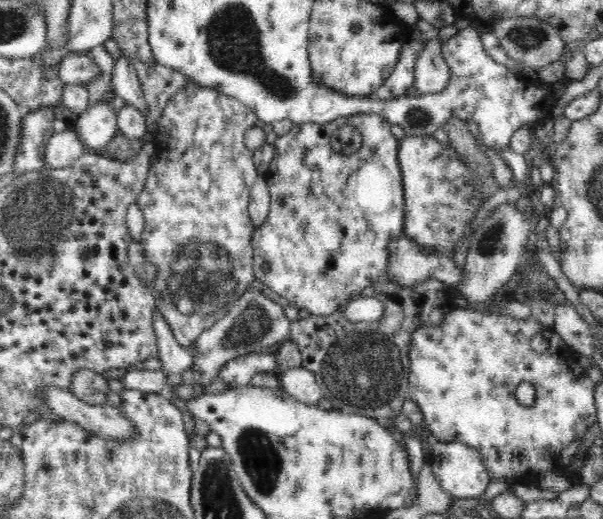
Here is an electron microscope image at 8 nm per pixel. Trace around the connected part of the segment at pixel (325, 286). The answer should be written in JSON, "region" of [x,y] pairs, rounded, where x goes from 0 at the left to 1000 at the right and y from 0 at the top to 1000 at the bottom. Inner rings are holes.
{"region":[[[582,220],[580,224],[564,225],[551,235],[537,237],[488,237],[488,243],[469,260],[461,260],[454,274],[456,293],[453,306],[441,331],[443,362],[448,376],[446,414],[439,428],[423,439],[420,449],[418,478],[418,505],[423,536],[428,536],[434,547],[444,551],[451,563],[459,570],[474,574],[479,586],[486,586],[496,597],[509,597],[512,607],[519,609],[544,609],[569,592],[579,578],[582,578],[590,563],[599,563],[617,551],[620,543],[638,538],[642,532],[642,513],[645,511],[645,482],[643,472],[653,459],[668,455],[672,430],[672,374],[668,368],[668,343],[658,306],[663,270],[658,268],[647,249],[648,237],[643,237],[627,220]],[[567,243],[587,243],[600,260],[602,272],[599,283],[582,297],[580,303],[559,301],[549,281],[549,262]]]}

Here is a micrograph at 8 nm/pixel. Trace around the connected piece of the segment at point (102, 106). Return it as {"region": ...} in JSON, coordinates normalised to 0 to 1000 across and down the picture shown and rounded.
{"region":[[[164,197],[129,227],[126,250],[143,281],[156,289],[172,285],[189,266],[189,258],[197,254],[192,231],[196,202],[194,197]]]}

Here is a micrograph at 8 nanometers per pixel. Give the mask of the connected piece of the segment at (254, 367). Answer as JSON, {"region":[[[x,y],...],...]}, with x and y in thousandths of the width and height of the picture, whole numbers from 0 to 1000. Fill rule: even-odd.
{"region":[[[458,672],[446,678],[418,678],[418,682],[408,682],[408,686],[398,686],[398,690],[388,690],[368,705],[363,713],[363,728],[378,744],[380,750],[395,748],[395,744],[415,742],[415,730],[425,719],[444,719],[454,717],[459,707],[459,684]]]}

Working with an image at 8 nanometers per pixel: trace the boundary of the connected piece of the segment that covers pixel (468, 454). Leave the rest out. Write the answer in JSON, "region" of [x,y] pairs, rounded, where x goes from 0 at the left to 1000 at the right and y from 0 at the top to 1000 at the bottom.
{"region":[[[720,850],[716,854],[713,886],[720,919],[723,919],[723,927],[730,931],[730,938],[733,938],[741,952],[756,958],[756,961],[794,960],[804,965],[809,940],[816,933],[816,927],[793,867],[768,854],[733,854]]]}

